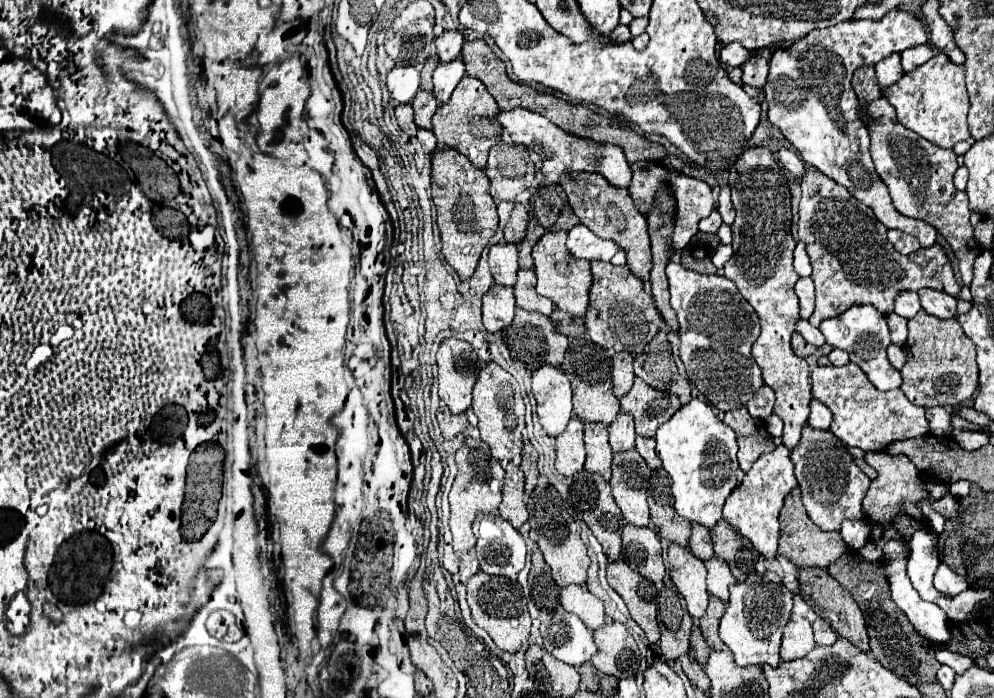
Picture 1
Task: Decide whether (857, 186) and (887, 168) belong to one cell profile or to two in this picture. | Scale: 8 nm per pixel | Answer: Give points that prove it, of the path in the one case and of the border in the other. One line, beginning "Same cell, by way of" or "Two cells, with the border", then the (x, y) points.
Two cells, with the border (866, 125), (870, 137), (870, 154), (875, 169), (883, 183), (887, 186), (895, 209), (901, 215), (925, 221), (925, 223), (932, 225), (937, 231)

